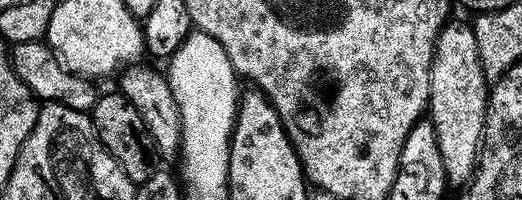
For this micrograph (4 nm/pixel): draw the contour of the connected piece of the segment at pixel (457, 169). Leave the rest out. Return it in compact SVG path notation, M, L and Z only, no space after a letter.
M471 22L445 23L436 37L432 54L428 111L438 137L438 149L442 153L442 165L449 184L467 184L476 171L489 90L490 81L480 64L478 41Z

